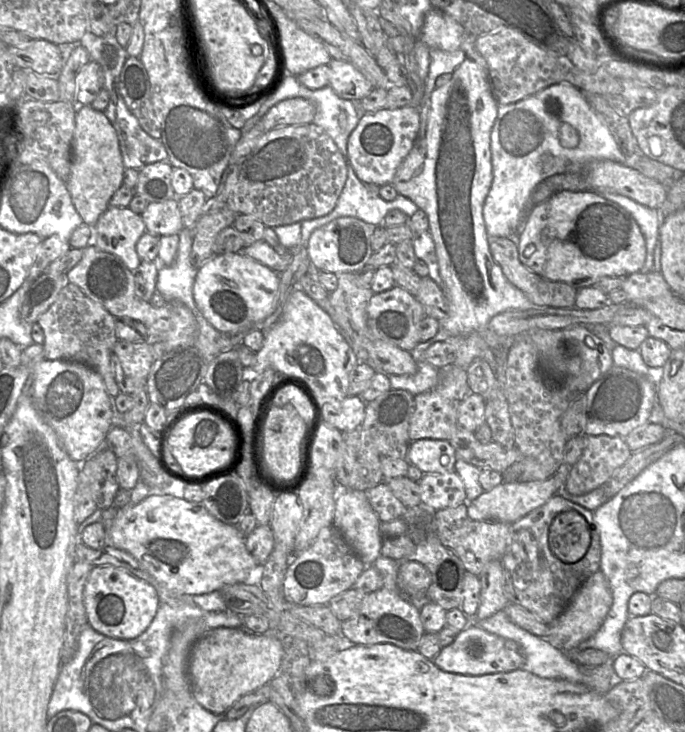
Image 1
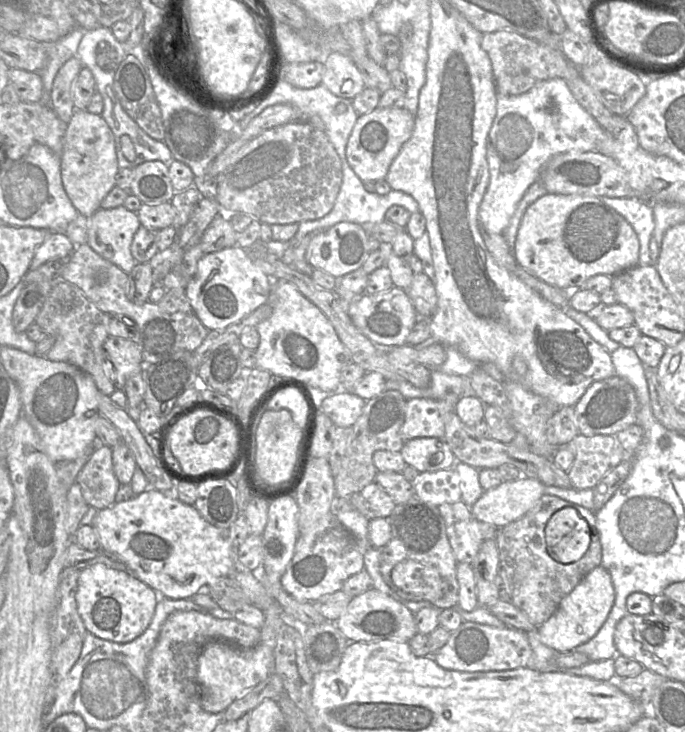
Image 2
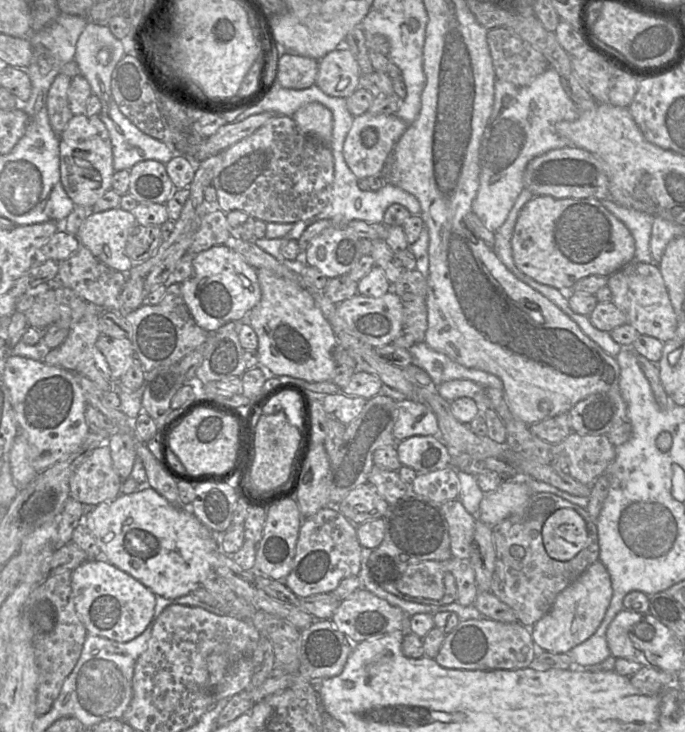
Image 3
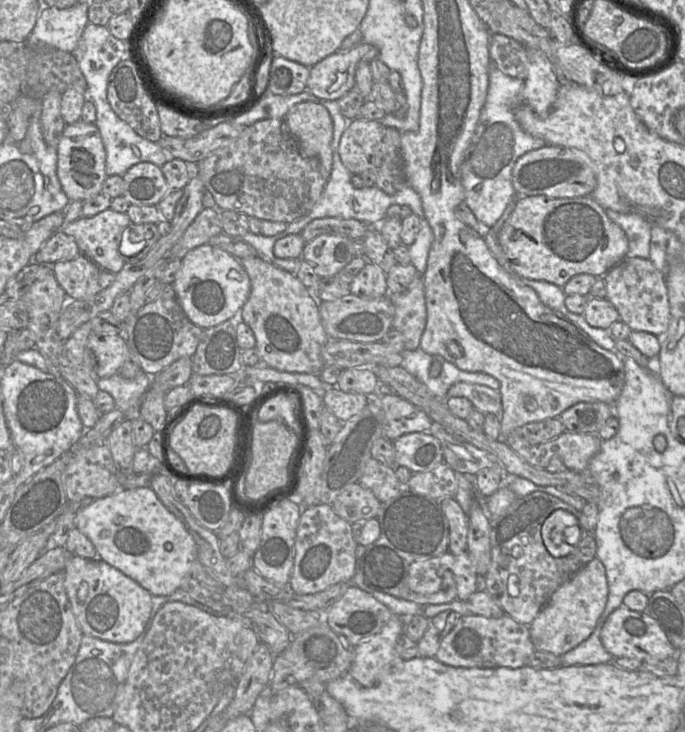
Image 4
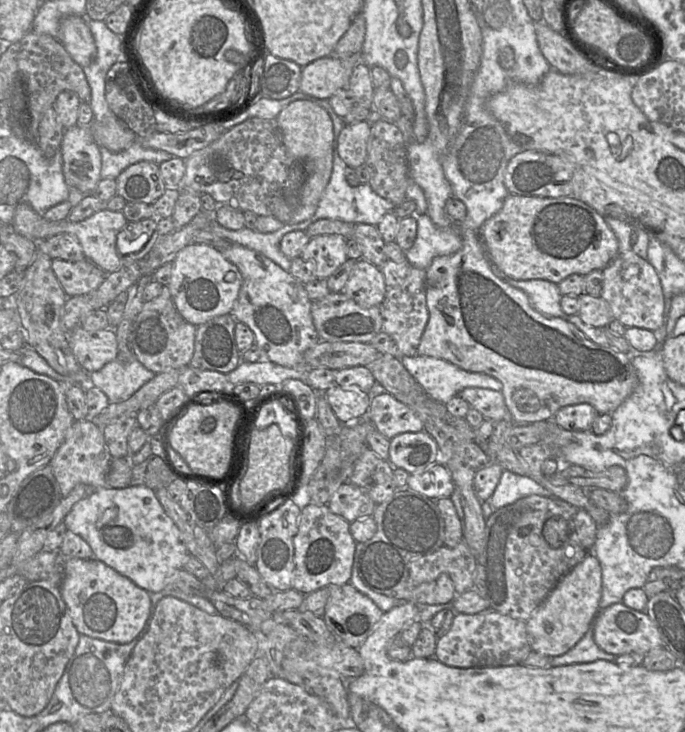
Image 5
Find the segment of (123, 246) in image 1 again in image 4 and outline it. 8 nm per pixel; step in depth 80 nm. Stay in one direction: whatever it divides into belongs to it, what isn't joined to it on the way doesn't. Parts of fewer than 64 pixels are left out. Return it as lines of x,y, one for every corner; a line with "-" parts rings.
108,208
91,217
64,222
59,231
73,237
82,254
116,274
125,264
119,246
124,229
131,223
126,212

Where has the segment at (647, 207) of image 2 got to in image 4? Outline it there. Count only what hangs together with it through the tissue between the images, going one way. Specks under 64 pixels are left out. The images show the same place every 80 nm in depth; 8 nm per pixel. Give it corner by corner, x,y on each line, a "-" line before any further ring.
605,210
607,216
622,228
628,238
627,256
649,259
652,225
638,214

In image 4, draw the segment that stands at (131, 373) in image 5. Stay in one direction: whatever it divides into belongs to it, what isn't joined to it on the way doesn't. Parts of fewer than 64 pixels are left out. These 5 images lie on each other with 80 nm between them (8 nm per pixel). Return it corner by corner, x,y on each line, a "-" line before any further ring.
142,370
134,378
125,378
117,373
108,378
98,378
97,386
112,396
116,408
124,412
126,418
134,419
139,416
140,403
150,388
151,378

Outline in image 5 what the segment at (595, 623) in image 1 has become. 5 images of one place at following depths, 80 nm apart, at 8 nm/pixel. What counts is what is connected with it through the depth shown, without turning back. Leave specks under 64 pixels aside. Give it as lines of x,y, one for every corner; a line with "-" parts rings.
593,553
587,556
555,585
542,604
526,621
527,639
533,651
548,657
560,656
574,647
597,617
602,596
602,568

